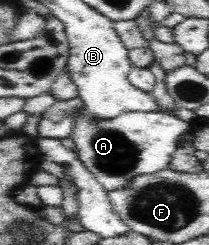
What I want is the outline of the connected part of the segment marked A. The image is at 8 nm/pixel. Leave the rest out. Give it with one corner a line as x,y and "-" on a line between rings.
84,111
76,114
76,125
70,136
78,150
79,160
85,168
101,183
105,191
115,191
127,187
127,183
133,178
152,175
164,171
170,167
172,156
175,154
178,140
183,133
190,132
190,123
178,119
174,115
156,111
127,111
113,120
93,120
91,116
85,116

